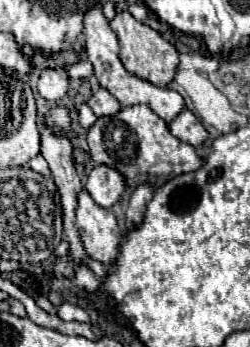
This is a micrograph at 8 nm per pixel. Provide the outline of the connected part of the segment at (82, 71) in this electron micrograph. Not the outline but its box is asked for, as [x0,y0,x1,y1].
[67,60,93,80]

